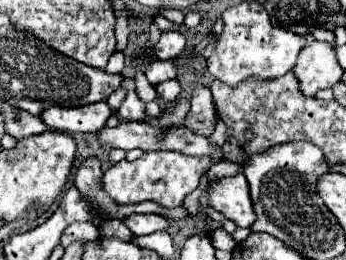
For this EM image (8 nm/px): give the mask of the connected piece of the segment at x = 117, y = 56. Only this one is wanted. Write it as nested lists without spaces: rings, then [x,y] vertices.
[[[114,53],[114,55],[110,57],[108,65],[106,65],[106,71],[108,71],[108,73],[122,73],[124,63],[126,63],[124,55],[122,55],[122,53]]]

